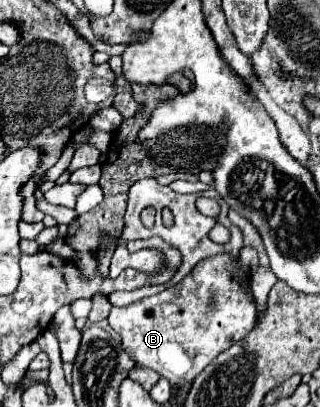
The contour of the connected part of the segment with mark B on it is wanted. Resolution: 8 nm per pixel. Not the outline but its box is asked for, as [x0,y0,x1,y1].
[108,255,256,391]

